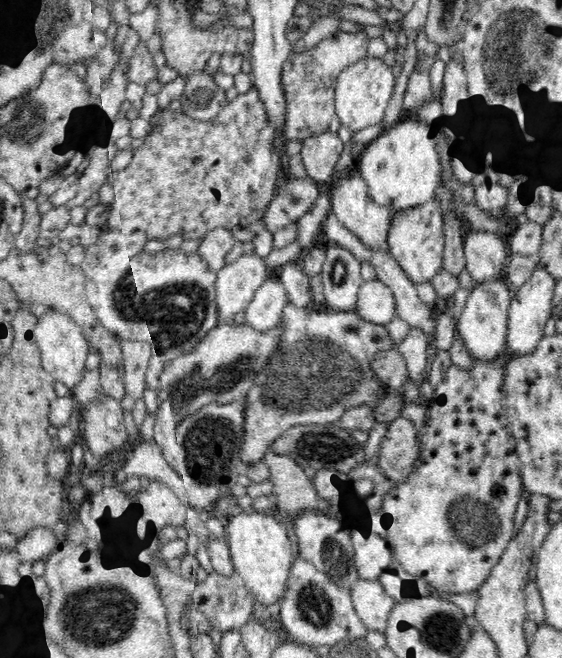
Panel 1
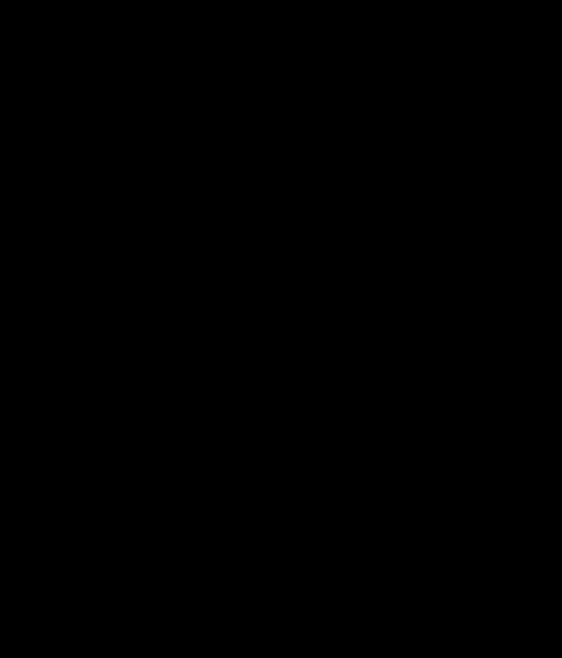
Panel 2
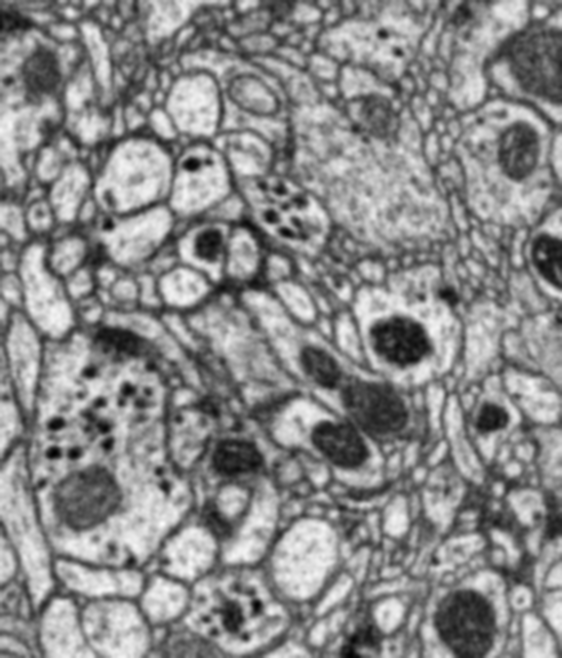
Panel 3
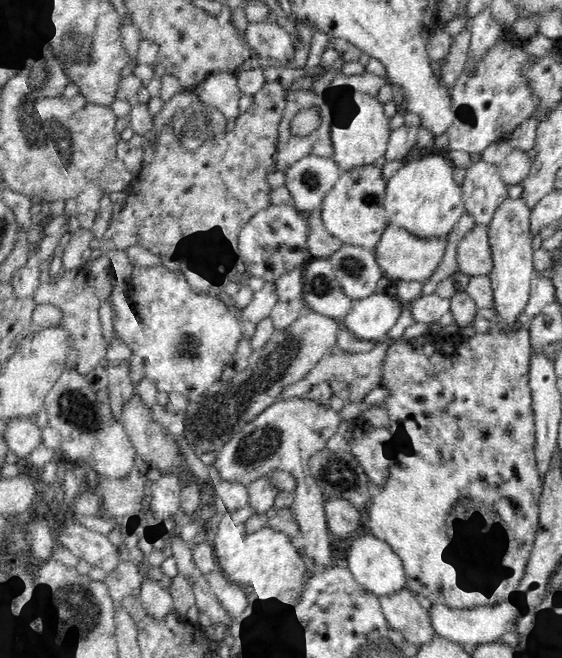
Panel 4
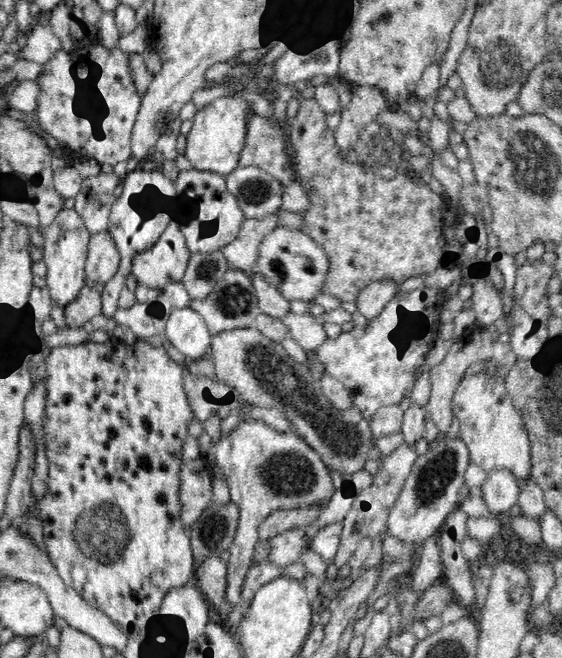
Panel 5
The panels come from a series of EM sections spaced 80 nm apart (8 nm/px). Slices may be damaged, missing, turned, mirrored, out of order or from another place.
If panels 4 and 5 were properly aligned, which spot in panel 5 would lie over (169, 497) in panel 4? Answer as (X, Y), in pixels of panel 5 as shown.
(358, 558)

